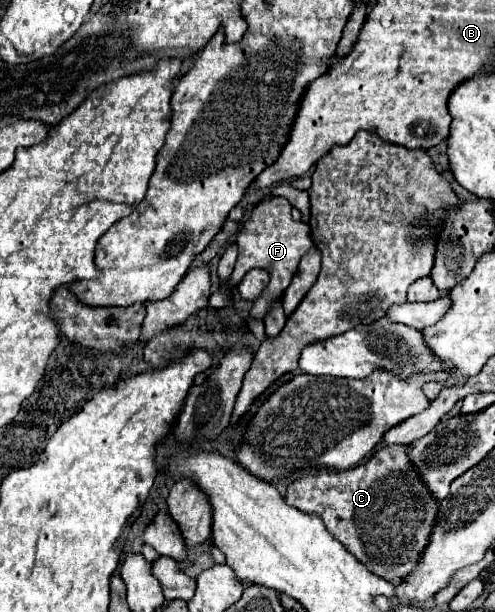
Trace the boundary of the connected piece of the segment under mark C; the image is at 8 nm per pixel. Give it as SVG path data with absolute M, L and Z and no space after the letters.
M386 446L354 468L322 468L310 472L294 480L284 496L288 506L318 514L328 532L342 542L358 562L394 586L402 582L418 564L418 558L422 558L438 514L438 500L426 490L422 478L418 478L418 472L410 466L408 448L410 446Z

